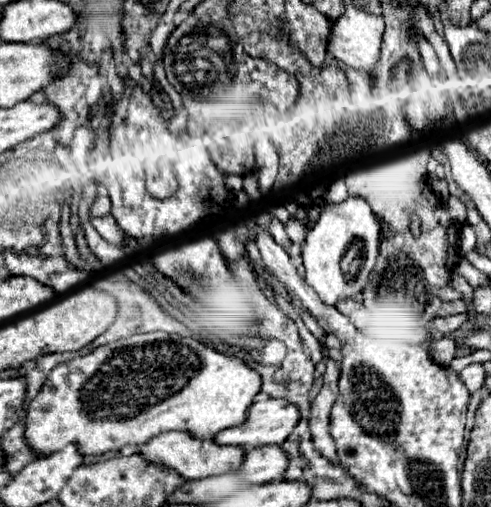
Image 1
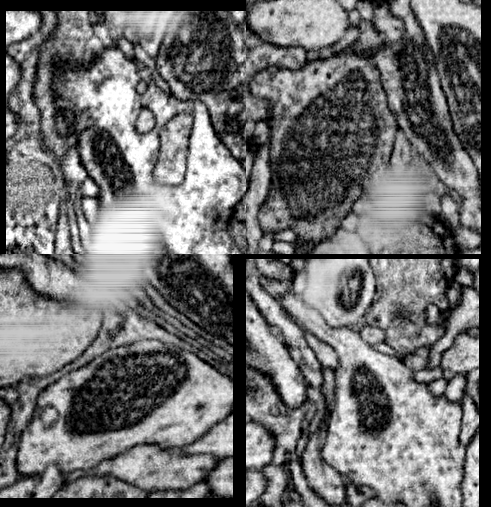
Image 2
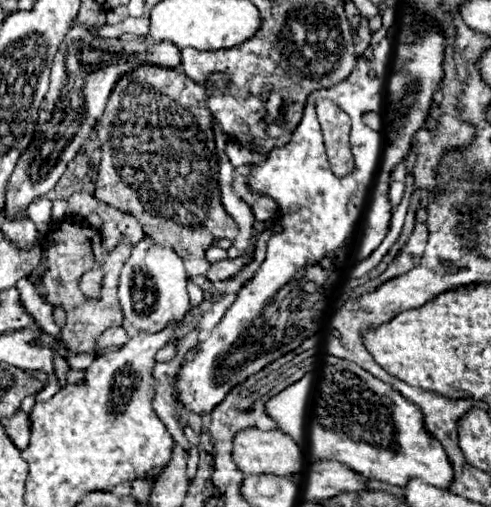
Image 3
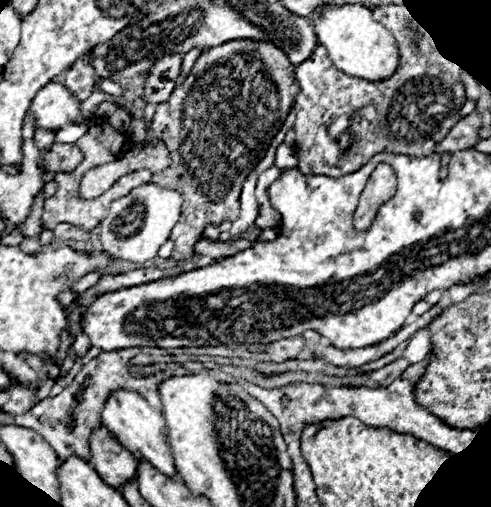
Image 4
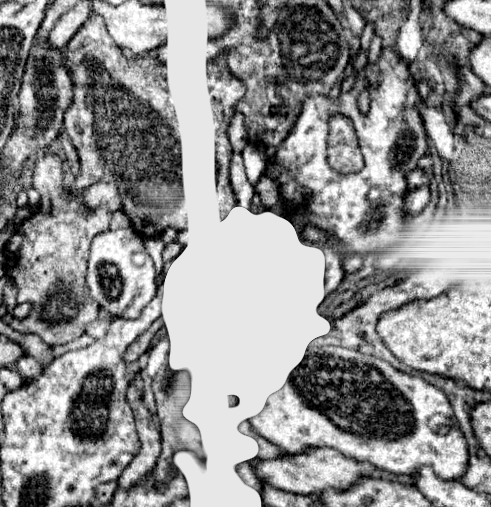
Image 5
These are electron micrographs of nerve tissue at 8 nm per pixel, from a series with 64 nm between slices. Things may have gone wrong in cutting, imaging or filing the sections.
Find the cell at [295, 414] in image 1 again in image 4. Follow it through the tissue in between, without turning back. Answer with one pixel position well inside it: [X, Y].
[140, 429]

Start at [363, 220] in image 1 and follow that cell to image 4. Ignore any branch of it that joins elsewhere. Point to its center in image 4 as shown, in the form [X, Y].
[136, 226]

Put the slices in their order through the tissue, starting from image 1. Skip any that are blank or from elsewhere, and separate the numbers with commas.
1, 5, 2, 3, 4

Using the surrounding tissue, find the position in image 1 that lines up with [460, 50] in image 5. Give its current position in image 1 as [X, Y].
[48, 59]

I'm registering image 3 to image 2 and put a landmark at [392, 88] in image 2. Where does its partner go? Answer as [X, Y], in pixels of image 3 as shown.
[98, 90]

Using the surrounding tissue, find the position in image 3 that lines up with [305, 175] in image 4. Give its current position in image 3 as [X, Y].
[261, 158]

